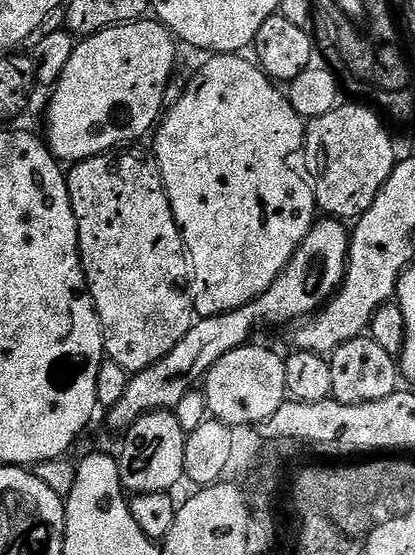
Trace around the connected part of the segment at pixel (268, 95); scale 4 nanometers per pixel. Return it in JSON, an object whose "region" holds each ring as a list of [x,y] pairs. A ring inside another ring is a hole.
{"region":[[[238,53],[211,54],[207,58],[210,60],[189,76],[184,97],[165,112],[153,136],[152,155],[158,161],[166,196],[186,245],[192,272],[188,290],[198,317],[224,315],[259,299],[288,265],[316,222],[314,188],[289,163],[297,151],[299,154],[303,150],[306,123],[292,109],[289,94],[283,88],[281,91],[281,86],[257,62],[242,58],[246,57]]]}

